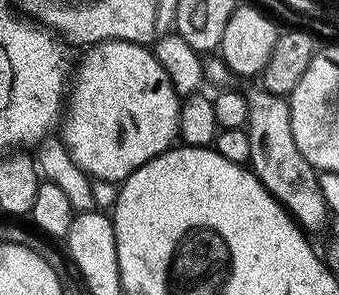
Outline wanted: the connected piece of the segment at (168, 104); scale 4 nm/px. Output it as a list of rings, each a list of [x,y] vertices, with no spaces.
[[[100,42],[89,47],[89,49],[85,51],[85,54],[86,59],[83,60],[82,67],[80,67],[78,70],[78,79],[76,79],[75,82],[73,79],[72,89],[69,91],[68,94],[68,109],[65,111],[64,114],[64,122],[66,118],[66,134],[64,133],[64,143],[67,149],[70,151],[72,160],[75,162],[76,165],[79,166],[83,173],[89,175],[91,179],[97,180],[97,178],[99,178],[99,180],[102,182],[115,182],[115,184],[121,184],[125,182],[128,175],[130,175],[132,172],[136,172],[137,170],[139,170],[145,162],[151,162],[152,159],[154,159],[155,156],[157,156],[157,154],[165,154],[167,150],[171,149],[171,147],[175,145],[176,139],[178,138],[178,107],[180,105],[180,95],[174,91],[174,85],[172,84],[172,80],[168,80],[168,72],[164,72],[164,68],[158,62],[157,53],[155,53],[153,49],[147,48],[145,45],[139,44],[137,42]]]

